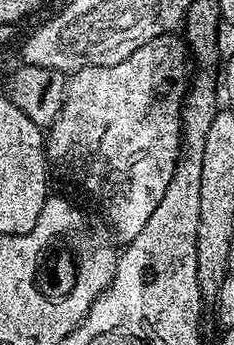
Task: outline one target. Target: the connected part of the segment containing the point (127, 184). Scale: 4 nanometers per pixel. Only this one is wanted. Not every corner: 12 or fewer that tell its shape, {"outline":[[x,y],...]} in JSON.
{"outline":[[171,33],[67,79],[49,163],[121,243],[182,145],[190,51]]}

